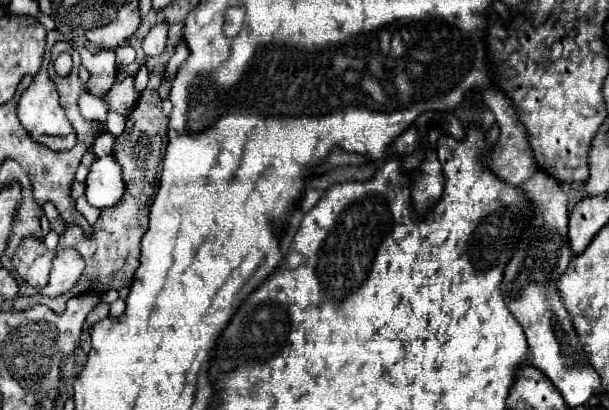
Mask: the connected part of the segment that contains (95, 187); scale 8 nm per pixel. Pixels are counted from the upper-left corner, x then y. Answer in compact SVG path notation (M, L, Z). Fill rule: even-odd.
M96 157L84 181L84 197L88 199L88 203L98 209L110 207L120 201L122 191L124 183L120 175L120 165L114 161L114 157Z

